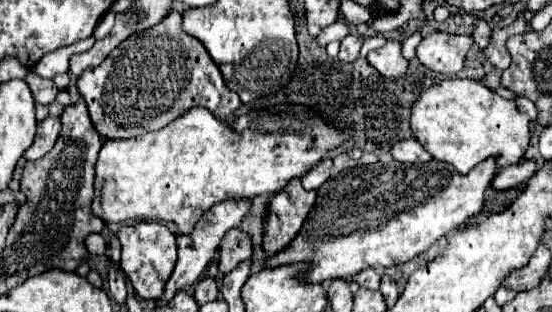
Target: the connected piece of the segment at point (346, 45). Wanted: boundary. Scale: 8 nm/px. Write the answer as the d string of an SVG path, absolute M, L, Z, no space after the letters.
M347 35L341 41L341 51L339 51L339 59L343 63L353 63L359 57L359 49L361 49L363 39L359 35Z

